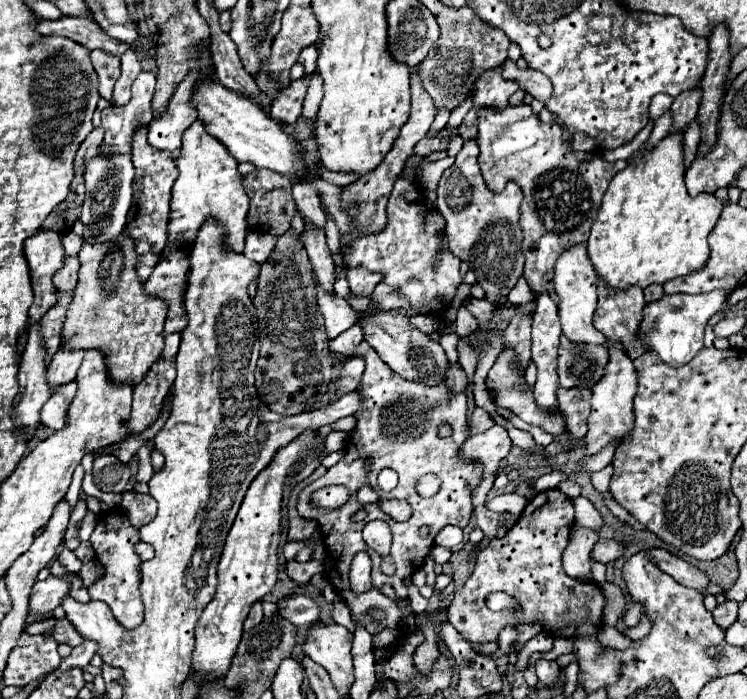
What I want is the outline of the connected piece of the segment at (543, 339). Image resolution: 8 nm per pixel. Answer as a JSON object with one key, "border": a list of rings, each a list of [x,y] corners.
{"border":[[[549,294],[535,298],[537,310],[533,314],[533,362],[537,364],[535,400],[543,410],[555,410],[557,398],[557,348],[561,336],[561,324],[557,306]]]}

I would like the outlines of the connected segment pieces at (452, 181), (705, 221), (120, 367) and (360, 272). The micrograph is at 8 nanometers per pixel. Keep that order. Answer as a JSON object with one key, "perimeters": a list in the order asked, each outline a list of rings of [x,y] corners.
{"perimeters":[[[[465,140],[461,152],[455,156],[453,166],[447,168],[439,180],[437,210],[447,220],[445,234],[449,238],[449,250],[469,264],[477,276],[477,284],[481,284],[487,292],[487,300],[497,304],[495,296],[507,296],[517,278],[523,274],[525,258],[521,252],[519,228],[519,204],[523,196],[515,182],[507,182],[503,192],[491,192],[479,170],[477,156],[477,142]]],[[[671,132],[655,148],[643,148],[639,154],[645,156],[641,162],[631,158],[627,168],[611,178],[611,184],[603,196],[603,206],[591,226],[587,240],[589,260],[593,262],[597,274],[611,288],[627,288],[629,284],[645,288],[653,282],[663,284],[671,278],[699,270],[709,258],[707,236],[715,228],[723,210],[723,202],[715,194],[699,194],[697,198],[687,194],[683,182],[683,132]]],[[[127,234],[111,240],[111,244],[89,244],[85,240],[79,252],[79,284],[61,330],[67,348],[99,348],[107,356],[111,380],[123,384],[141,382],[153,360],[163,352],[167,302],[145,292],[145,284],[135,272],[137,258],[135,240]]],[[[355,268],[355,270],[347,270],[347,280],[349,280],[353,294],[369,296],[373,292],[373,288],[379,284],[381,276],[375,276],[373,272],[363,270],[363,268]]]]}

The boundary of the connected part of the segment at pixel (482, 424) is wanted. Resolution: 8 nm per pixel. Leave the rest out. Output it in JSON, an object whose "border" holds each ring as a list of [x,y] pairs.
{"border":[[[475,408],[475,412],[471,414],[471,418],[469,418],[469,428],[471,428],[471,434],[479,434],[479,432],[485,432],[485,430],[489,430],[491,426],[495,424],[495,420],[493,420],[493,416],[489,414],[489,412],[485,412],[483,408]]]}

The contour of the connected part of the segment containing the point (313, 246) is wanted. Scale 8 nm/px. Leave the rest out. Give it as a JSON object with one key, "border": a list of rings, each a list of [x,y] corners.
{"border":[[[307,226],[303,230],[303,244],[309,252],[309,260],[313,264],[313,272],[315,272],[315,280],[317,284],[329,292],[335,294],[333,290],[333,282],[335,282],[335,266],[333,266],[333,258],[331,252],[327,248],[325,236],[319,236],[319,232],[309,232]]]}

